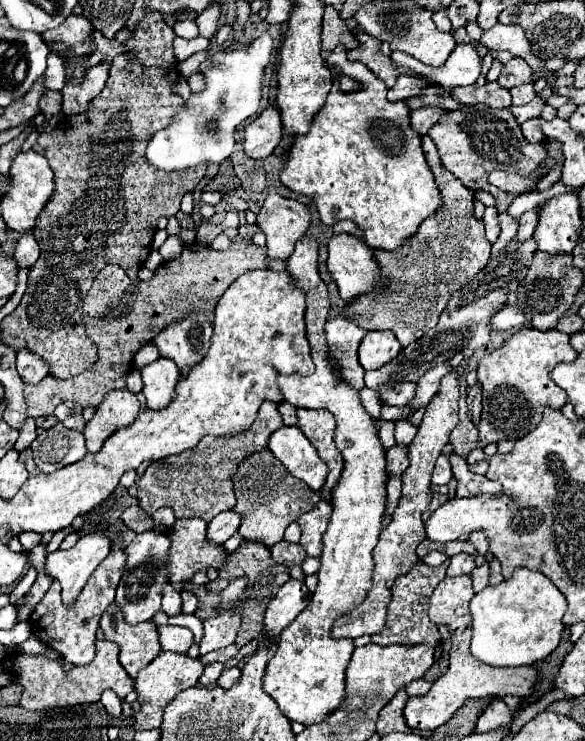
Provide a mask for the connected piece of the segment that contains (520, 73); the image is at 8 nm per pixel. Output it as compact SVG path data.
M514 57L502 67L502 73L498 77L498 83L506 89L522 83L532 83L532 69L522 57Z

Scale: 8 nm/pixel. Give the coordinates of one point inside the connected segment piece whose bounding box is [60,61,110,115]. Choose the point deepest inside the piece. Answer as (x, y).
(75, 96)

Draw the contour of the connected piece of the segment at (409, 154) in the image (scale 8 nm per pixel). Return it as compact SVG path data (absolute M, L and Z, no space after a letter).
M338 45L324 59L326 67L338 69L364 87L344 93L334 77L332 91L314 115L310 131L294 137L280 181L312 199L322 223L334 225L340 219L350 219L364 231L368 247L392 251L418 229L424 217L440 207L440 193L424 159L420 135L410 129L406 103L388 101L386 85L364 63L348 61L346 53L348 49Z

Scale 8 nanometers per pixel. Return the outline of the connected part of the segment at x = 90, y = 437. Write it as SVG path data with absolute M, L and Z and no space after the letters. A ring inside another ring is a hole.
M126 389L110 391L104 401L98 405L94 417L86 423L84 437L86 449L90 453L98 453L102 443L110 437L112 431L130 425L140 411L140 401L134 393Z

